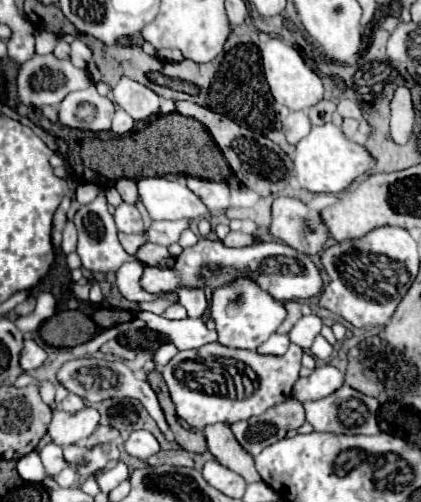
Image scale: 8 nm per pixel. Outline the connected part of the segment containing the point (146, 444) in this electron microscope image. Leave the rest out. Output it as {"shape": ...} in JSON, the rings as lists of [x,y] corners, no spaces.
{"shape":[[[132,431],[124,447],[136,459],[148,459],[160,451],[160,445],[150,431]]]}

